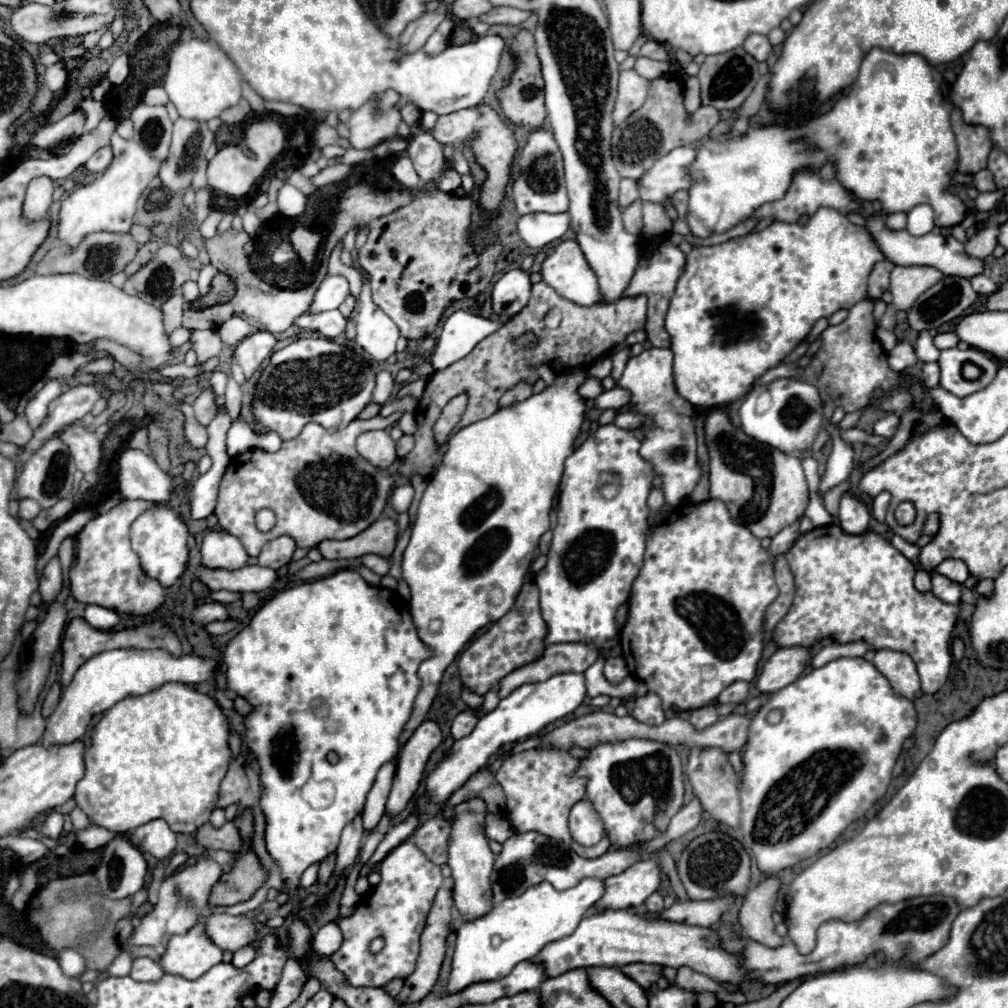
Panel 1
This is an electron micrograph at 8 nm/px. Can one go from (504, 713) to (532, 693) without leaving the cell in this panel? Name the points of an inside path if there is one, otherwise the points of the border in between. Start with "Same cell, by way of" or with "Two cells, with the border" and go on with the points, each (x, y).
Same cell, by way of (517, 713)

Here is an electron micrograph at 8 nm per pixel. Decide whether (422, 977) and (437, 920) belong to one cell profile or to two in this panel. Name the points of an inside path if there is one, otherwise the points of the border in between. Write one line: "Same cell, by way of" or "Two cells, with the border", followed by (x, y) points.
Same cell, by way of (432, 931)

